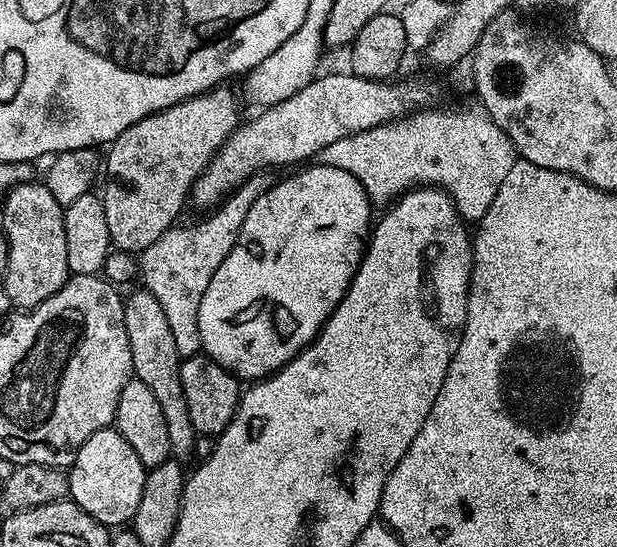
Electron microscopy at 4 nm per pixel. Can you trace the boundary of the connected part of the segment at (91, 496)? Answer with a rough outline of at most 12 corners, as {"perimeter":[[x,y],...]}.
{"perimeter":[[103,427],[67,468],[68,494],[109,529],[131,524],[146,468]]}

